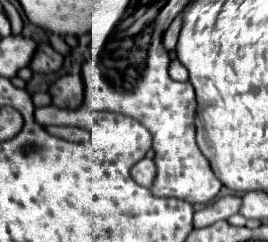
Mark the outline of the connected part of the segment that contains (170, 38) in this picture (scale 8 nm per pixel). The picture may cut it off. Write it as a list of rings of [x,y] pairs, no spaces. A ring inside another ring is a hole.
[[[176,17],[176,19],[170,23],[170,27],[166,29],[166,33],[164,33],[164,45],[166,45],[168,51],[174,51],[176,41],[178,41],[178,33],[180,33],[180,27],[182,27],[182,19]]]

